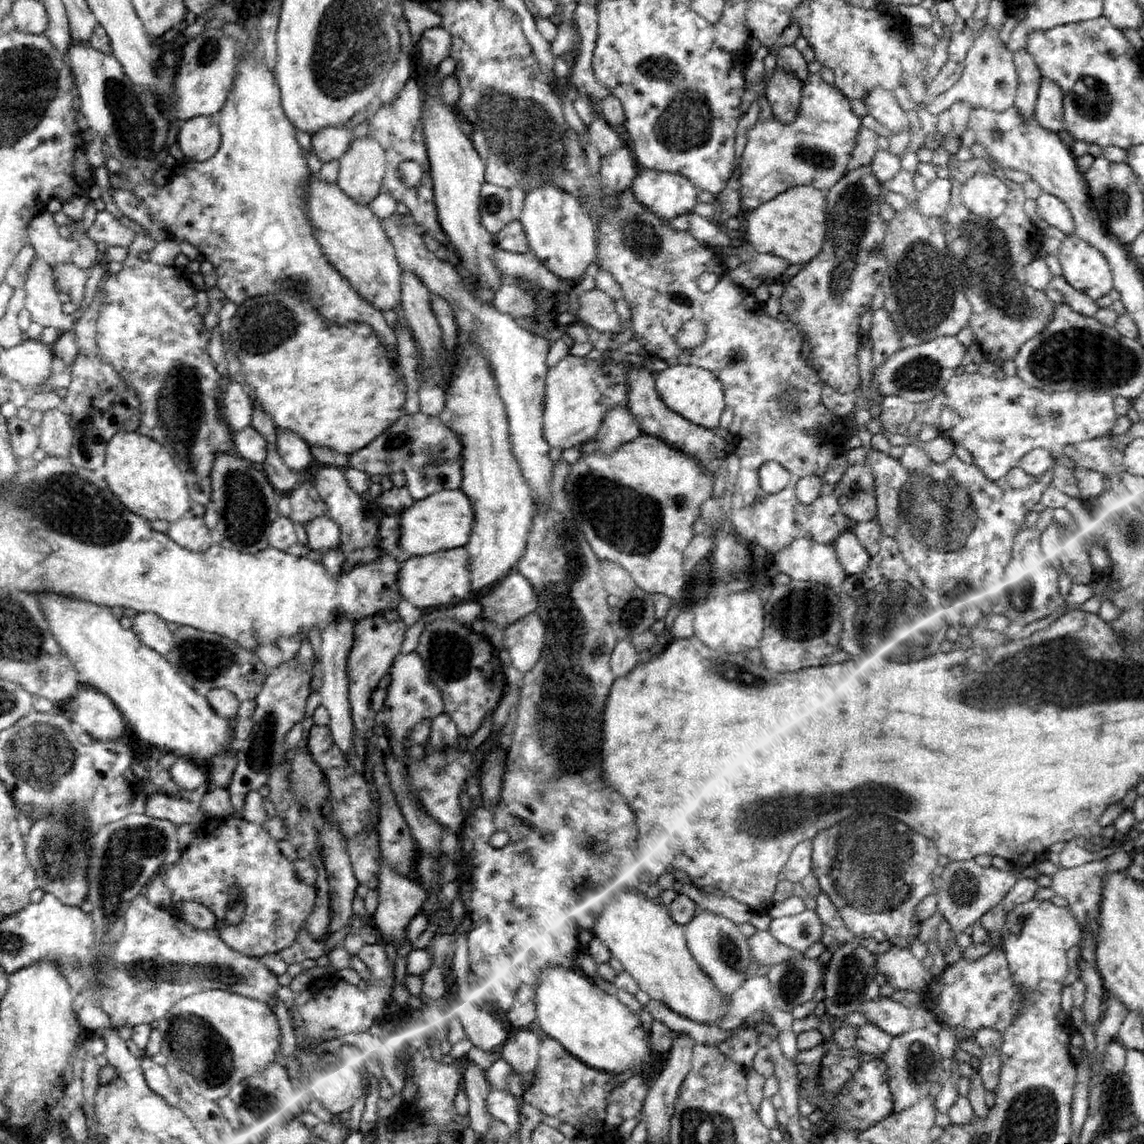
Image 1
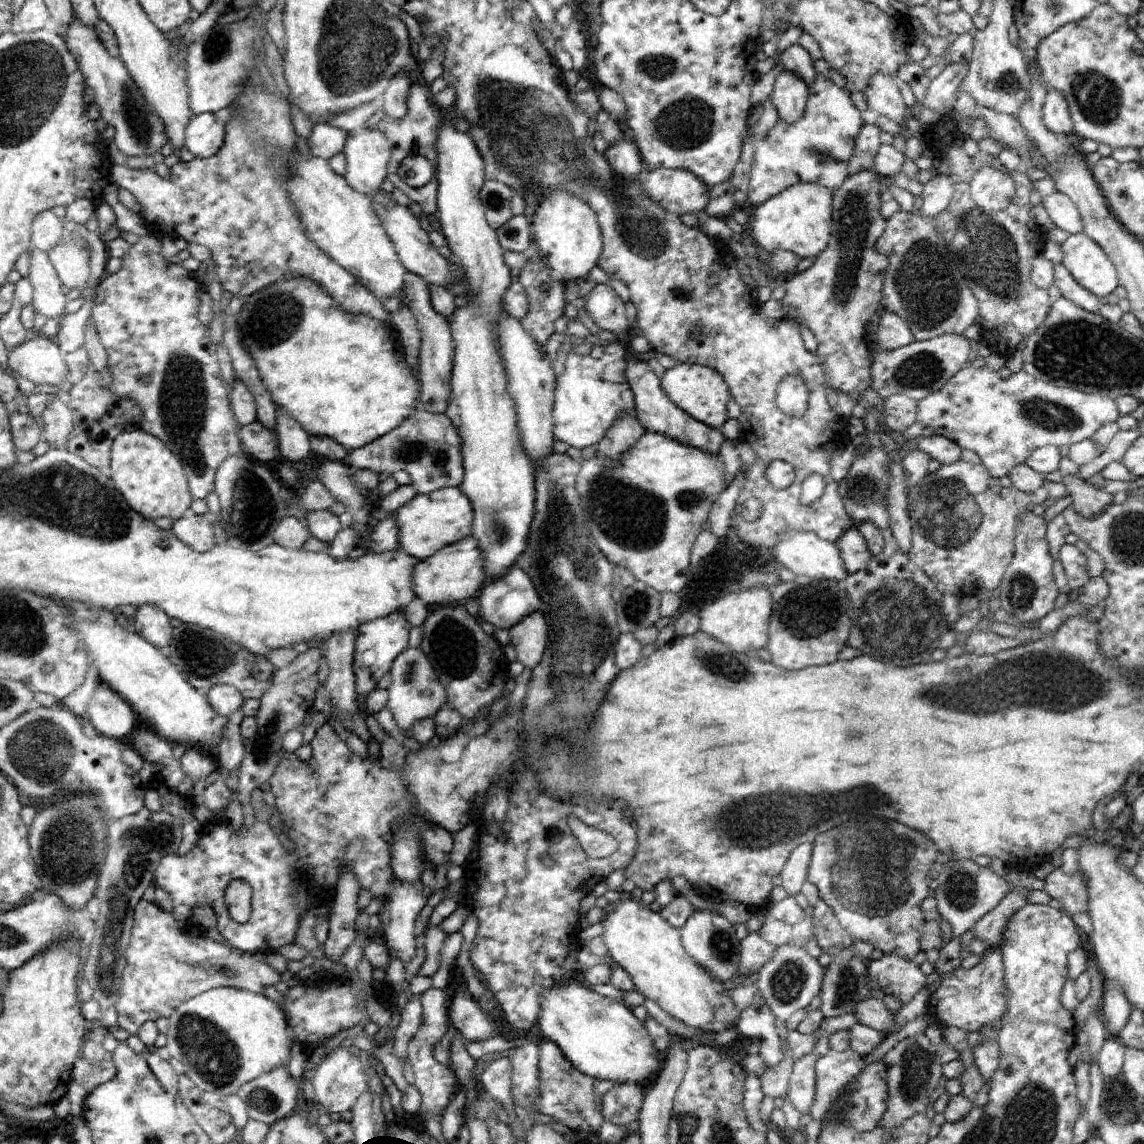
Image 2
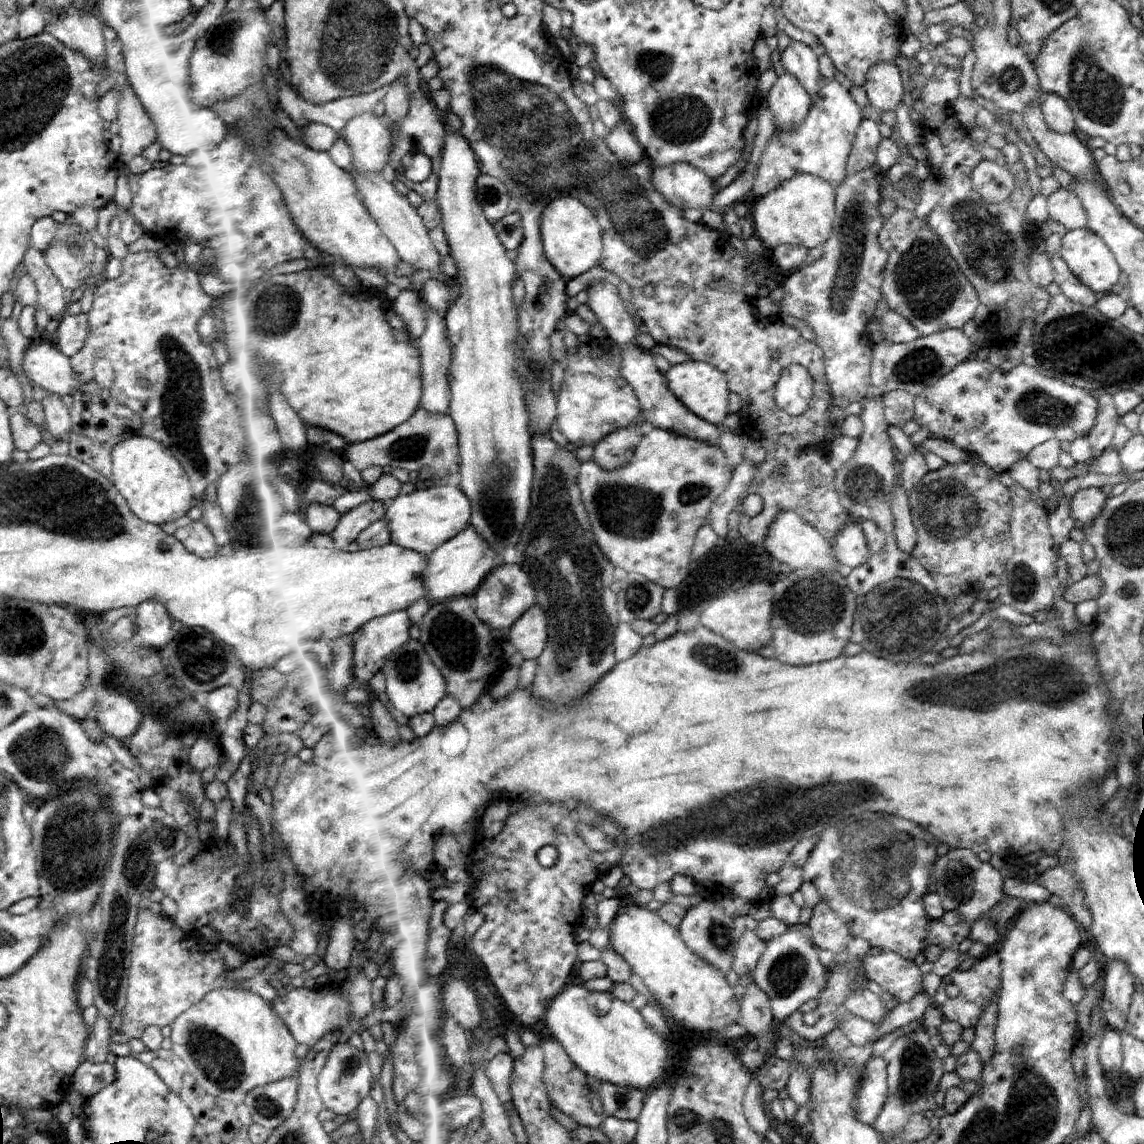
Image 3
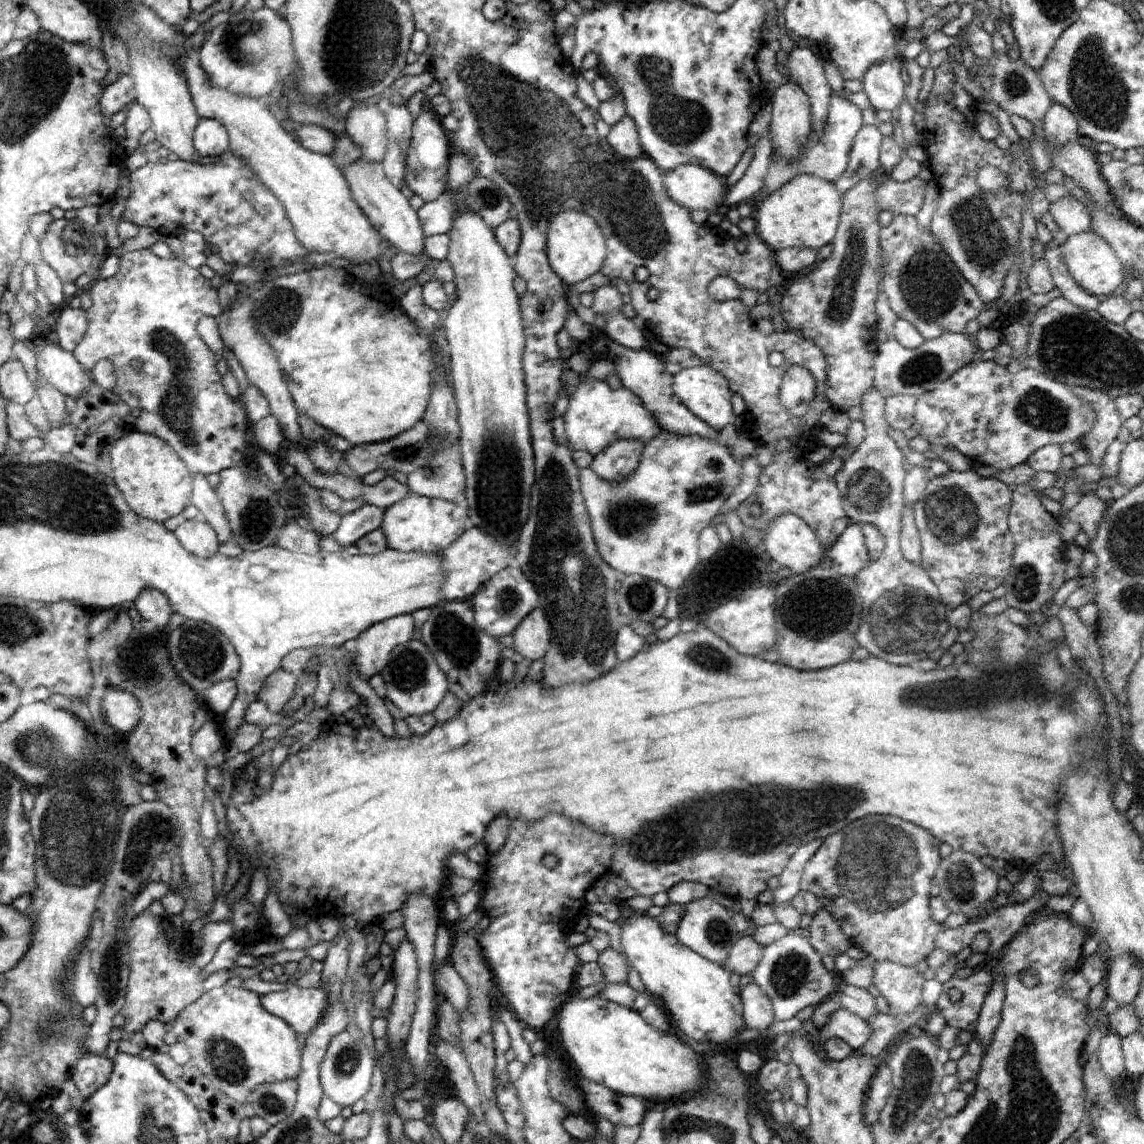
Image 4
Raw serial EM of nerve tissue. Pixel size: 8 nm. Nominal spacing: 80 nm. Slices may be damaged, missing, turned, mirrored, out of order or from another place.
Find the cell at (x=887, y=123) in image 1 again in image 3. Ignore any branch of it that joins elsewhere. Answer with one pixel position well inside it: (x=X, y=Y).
(x=885, y=90)

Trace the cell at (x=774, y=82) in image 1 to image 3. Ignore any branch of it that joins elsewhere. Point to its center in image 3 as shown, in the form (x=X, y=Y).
(x=789, y=102)

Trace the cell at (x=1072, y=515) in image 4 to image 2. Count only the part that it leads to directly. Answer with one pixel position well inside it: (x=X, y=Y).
(x=1088, y=502)

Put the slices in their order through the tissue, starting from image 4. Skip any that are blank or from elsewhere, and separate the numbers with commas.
4, 3, 2, 1

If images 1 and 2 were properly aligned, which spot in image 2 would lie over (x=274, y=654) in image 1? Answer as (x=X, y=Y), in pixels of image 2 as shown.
(x=278, y=651)

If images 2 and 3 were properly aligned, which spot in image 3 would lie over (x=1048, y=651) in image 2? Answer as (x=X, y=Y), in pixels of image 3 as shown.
(x=1047, y=647)

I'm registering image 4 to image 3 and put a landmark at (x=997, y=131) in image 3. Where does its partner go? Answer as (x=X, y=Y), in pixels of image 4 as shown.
(x=998, y=135)

